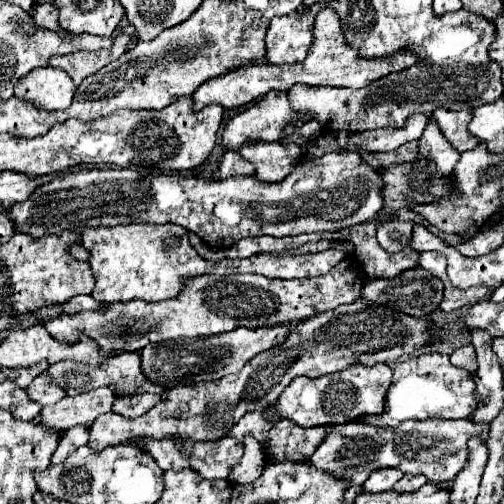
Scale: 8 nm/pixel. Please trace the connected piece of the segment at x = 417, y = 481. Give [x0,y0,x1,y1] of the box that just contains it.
[394,475,426,493]

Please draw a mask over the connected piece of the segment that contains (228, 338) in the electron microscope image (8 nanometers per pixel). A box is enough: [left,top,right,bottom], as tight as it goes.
[140,325,292,389]

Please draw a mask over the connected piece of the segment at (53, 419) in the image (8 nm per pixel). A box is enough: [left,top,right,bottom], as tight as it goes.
[40,389,114,431]

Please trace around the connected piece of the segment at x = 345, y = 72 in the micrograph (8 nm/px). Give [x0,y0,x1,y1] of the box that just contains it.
[192,7,418,109]

